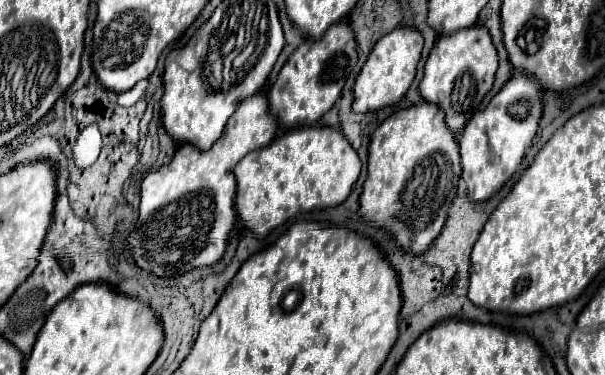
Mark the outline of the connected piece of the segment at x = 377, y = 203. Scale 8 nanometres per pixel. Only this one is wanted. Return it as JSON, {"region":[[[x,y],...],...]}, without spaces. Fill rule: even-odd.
{"region":[[[426,101],[408,109],[400,109],[384,119],[372,133],[368,149],[368,179],[364,181],[364,191],[360,195],[360,215],[394,235],[402,249],[410,249],[412,253],[420,255],[430,247],[434,237],[438,237],[446,221],[448,207],[456,195],[460,173],[458,143],[454,133],[444,123],[442,109]]]}

